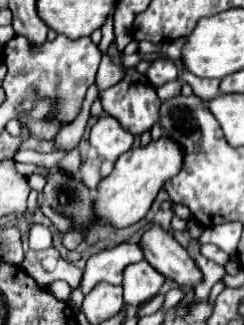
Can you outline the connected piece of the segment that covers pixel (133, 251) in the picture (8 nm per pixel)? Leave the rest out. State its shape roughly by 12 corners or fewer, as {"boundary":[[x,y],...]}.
{"boundary":[[133,242],[91,256],[81,282],[121,284],[125,266],[143,260]]}

